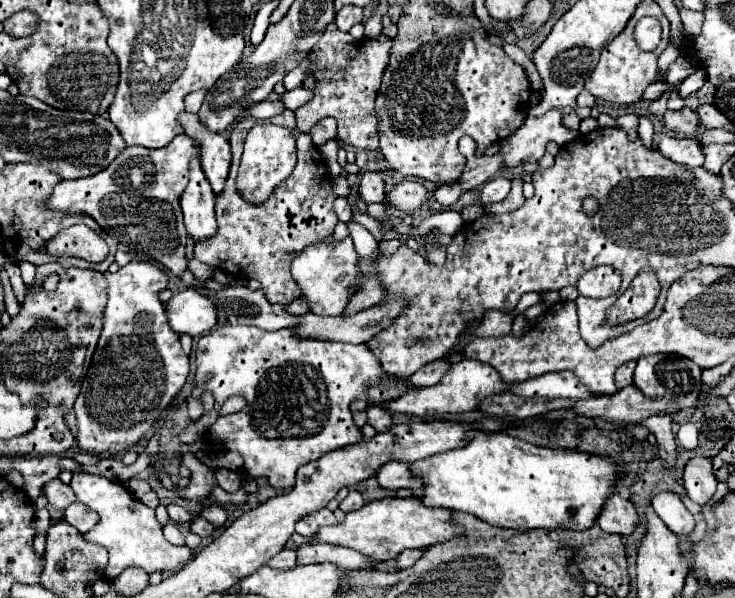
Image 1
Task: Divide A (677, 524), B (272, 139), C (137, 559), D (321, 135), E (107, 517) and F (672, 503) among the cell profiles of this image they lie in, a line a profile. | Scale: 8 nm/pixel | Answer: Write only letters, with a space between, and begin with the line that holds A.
A F
B
C E
D

